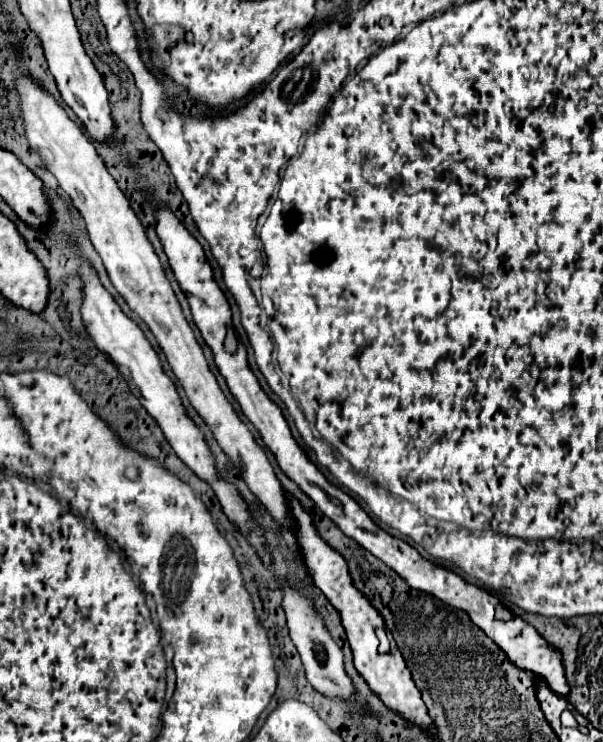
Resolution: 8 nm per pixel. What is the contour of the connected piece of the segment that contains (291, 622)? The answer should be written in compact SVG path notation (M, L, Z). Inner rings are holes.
M284 587L284 599L282 599L282 607L286 611L286 619L288 619L288 629L290 629L290 637L302 657L304 669L306 669L306 679L314 685L316 691L320 691L326 697L338 697L348 701L350 695L354 693L352 689L352 681L348 679L346 671L344 671L344 657L340 647L332 641L332 637L328 635L328 629L324 627L322 619L318 617L318 613L314 611L314 603L312 599L304 597L302 593Z

